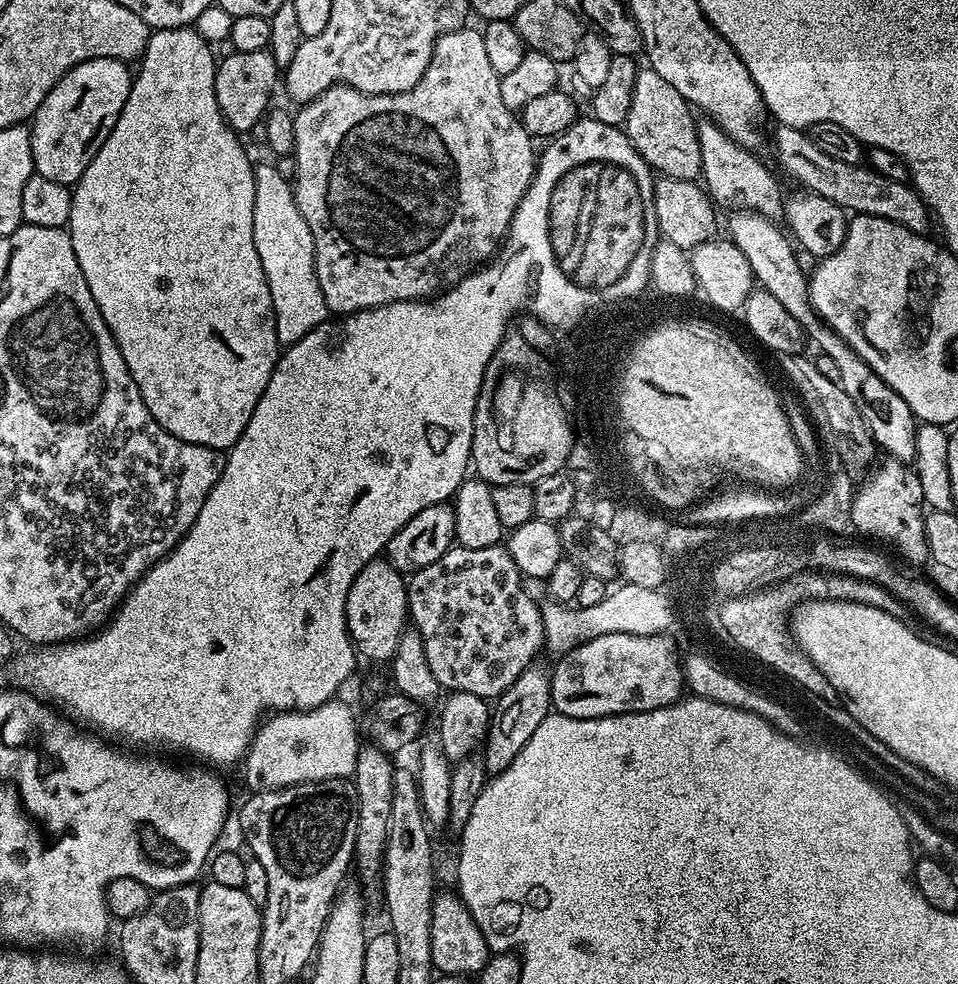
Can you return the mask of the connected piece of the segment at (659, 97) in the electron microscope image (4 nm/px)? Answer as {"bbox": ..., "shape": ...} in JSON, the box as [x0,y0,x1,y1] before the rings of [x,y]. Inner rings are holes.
{"bbox":[623,67,702,179],"shape":[[[641,67],[634,78],[634,92],[630,98],[630,112],[623,124],[624,133],[630,138],[634,150],[660,176],[701,179],[702,150],[698,150],[697,119],[688,100],[662,78],[654,69]]]}

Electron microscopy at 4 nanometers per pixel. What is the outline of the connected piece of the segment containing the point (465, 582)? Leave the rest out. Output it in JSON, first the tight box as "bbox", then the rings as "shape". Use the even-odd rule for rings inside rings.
{"bbox":[407,544,545,698],"shape":[[[500,544],[482,550],[453,546],[438,562],[430,562],[430,566],[411,573],[407,581],[410,624],[422,638],[426,662],[430,662],[430,671],[441,689],[495,698],[537,659],[540,648],[542,652],[545,647],[544,623],[538,600],[524,589],[524,584],[525,577],[521,576],[514,558],[510,558],[507,547]]]}

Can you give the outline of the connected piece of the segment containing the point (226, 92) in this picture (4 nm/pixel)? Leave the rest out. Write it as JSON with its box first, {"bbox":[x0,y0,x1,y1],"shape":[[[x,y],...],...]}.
{"bbox":[216,50,278,134],"shape":[[[267,50],[253,52],[229,51],[225,60],[216,66],[216,97],[224,120],[238,134],[245,134],[263,121],[273,103],[272,91],[278,88],[278,69],[272,53]]]}

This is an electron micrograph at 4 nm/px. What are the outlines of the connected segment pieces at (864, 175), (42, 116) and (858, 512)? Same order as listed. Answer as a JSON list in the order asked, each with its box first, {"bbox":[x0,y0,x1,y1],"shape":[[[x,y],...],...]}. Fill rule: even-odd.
[{"bbox":[774,125,929,234],"shape":[[[777,125],[775,130],[774,156],[779,166],[805,191],[829,198],[848,214],[886,218],[898,226],[906,226],[911,232],[924,234],[929,231],[929,210],[911,183],[890,182],[890,178],[882,178],[882,174],[867,166],[838,162],[838,158],[830,158],[818,149],[803,129]]]},{"bbox":[30,58,133,186],"shape":[[[94,58],[74,66],[46,94],[30,121],[32,130],[32,167],[35,175],[75,186],[82,178],[102,142],[110,138],[122,106],[132,89],[133,73],[129,65],[114,58]]]},{"bbox":[851,458,930,565],"shape":[[[891,458],[882,460],[871,469],[872,477],[855,489],[851,527],[857,528],[864,535],[861,537],[871,538],[873,541],[885,540],[886,543],[893,544],[910,563],[927,565],[930,557],[924,529],[926,505],[919,475],[915,467],[909,466],[905,461]]]}]

